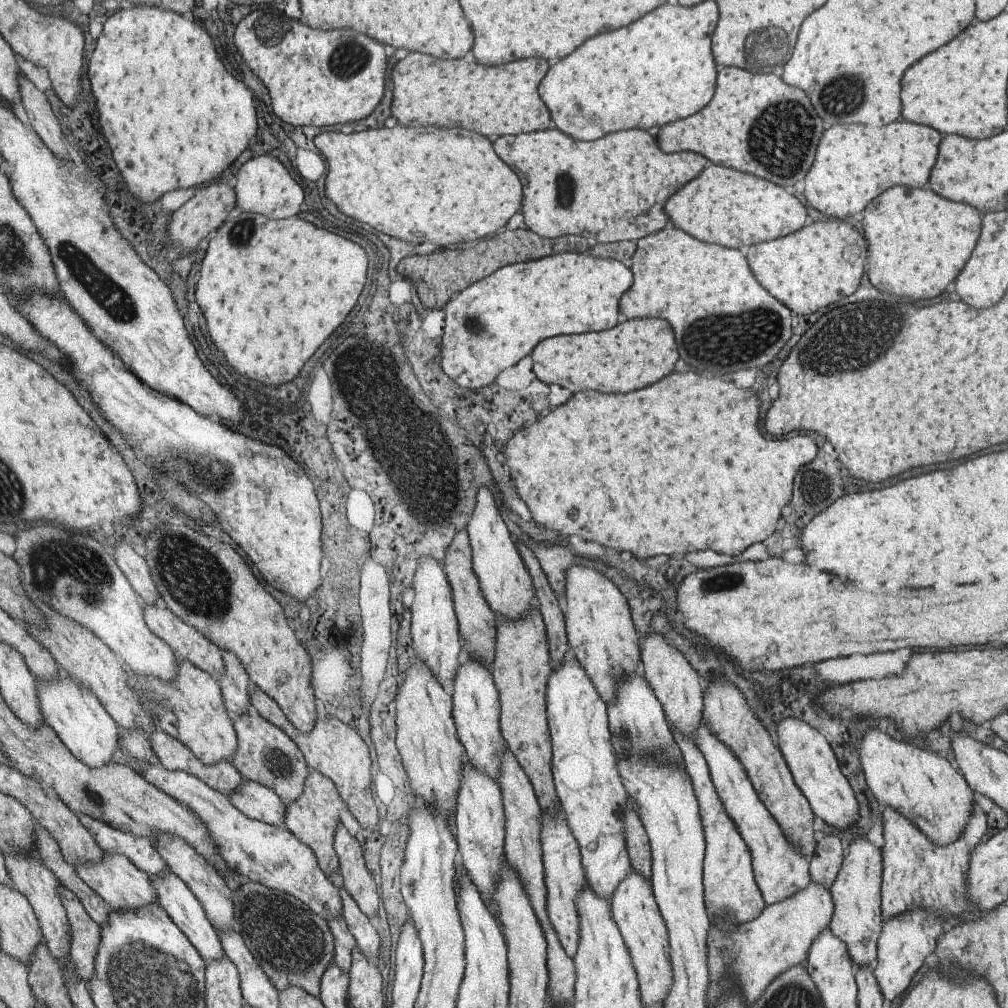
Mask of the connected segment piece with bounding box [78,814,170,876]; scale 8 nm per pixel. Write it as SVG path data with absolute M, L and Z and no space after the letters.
M85 814L78 815L81 823L89 829L104 852L129 857L142 872L149 876L167 875L170 872L169 866L148 837L134 836L131 832L117 829L99 818L95 819Z

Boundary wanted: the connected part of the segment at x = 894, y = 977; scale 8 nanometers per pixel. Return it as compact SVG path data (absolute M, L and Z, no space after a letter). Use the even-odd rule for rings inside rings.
M912 908L908 913L891 918L883 924L877 940L877 959L874 962L874 976L877 978L885 1002L900 1004L902 996L909 989L914 974L924 964L926 957L935 952L937 943L947 927L930 909Z

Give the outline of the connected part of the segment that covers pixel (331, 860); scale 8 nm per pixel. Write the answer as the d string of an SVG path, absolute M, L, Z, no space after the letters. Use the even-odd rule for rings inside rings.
M311 769L300 798L290 803L286 810L285 826L313 849L318 867L329 878L332 878L340 868L340 858L333 844L337 828L341 824L339 814L342 809L348 809L348 806L341 799L337 785L330 780L330 777Z

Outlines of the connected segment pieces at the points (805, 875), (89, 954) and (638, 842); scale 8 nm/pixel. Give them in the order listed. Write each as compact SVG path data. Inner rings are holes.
M705 720L701 722L701 727L698 727L696 734L697 737L694 740L705 755L709 771L712 773L713 784L721 797L722 804L725 805L726 812L731 816L752 853L753 875L757 879L757 885L761 889L766 906L789 899L811 882L810 859L795 851L781 825L777 823L777 819L758 796L743 764L732 749L713 735Z
M64 885L59 886L58 892L71 926L72 944L68 954L71 970L88 982L96 974L95 962L102 928L86 912L81 899L75 893Z
M626 805L625 816L625 841L628 845L629 859L632 861L632 870L641 873L652 883L652 848L649 835L645 831L641 817L630 805Z

